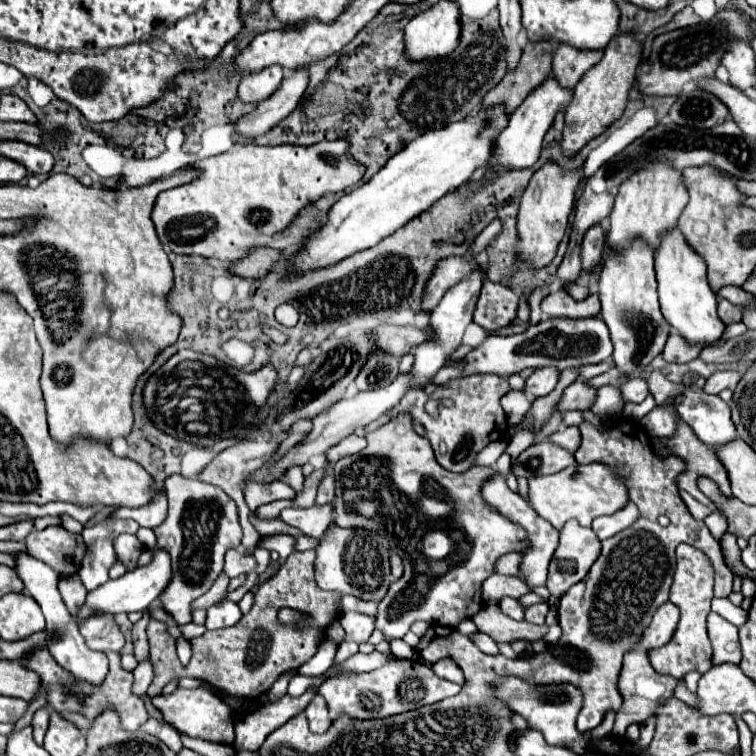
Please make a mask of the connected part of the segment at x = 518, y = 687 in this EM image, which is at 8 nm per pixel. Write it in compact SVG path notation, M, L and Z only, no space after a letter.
M506 678L498 684L498 688L494 688L496 696L500 700L504 700L516 714L524 716L532 728L540 730L546 738L548 744L552 746L562 746L566 740L590 740L590 732L584 732L580 734L574 726L576 722L576 716L578 716L578 710L580 710L580 702L582 702L582 696L580 692L570 686L570 684L556 684L556 686L530 686L526 684L524 680L520 678Z

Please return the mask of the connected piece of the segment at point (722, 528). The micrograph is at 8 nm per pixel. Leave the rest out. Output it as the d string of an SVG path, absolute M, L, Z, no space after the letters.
M712 512L708 518L706 518L706 526L708 526L708 530L712 532L712 536L716 538L716 540L720 540L722 538L722 534L726 532L726 528L728 528L728 524L726 524L726 516L722 516L722 512Z

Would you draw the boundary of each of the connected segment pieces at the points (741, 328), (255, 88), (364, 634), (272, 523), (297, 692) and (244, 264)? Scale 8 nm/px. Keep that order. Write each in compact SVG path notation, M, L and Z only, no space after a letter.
M740 322L740 324L730 324L726 330L724 330L724 336L716 342L716 346L720 346L720 344L724 344L726 340L730 340L730 338L736 338L736 336L740 336L740 334L744 334L746 332L746 326Z
M278 66L264 68L262 72L248 72L240 80L238 98L242 102L258 104L258 102L266 100L268 96L272 96L274 90L280 86L280 82L282 82L282 68L278 68Z
M344 612L340 618L340 624L346 630L344 640L352 640L356 644L366 642L374 632L374 620L374 616L366 616L360 612Z
M252 512L250 514L250 521L261 537L290 535L297 539L304 535L299 529L285 524L279 518L260 519L256 517L255 513Z
M296 672L296 674L292 674L292 678L290 678L288 694L290 694L290 696L302 696L304 692L308 692L308 690L312 690L312 688L314 688L314 692L316 692L322 682L326 682L328 678L330 678L328 674L320 674L320 676L314 676L314 678L308 678L308 676L302 676L300 672Z
M254 248L254 252L250 252L250 256L244 256L236 262L232 262L228 266L228 270L236 276L250 276L250 278L258 278L264 276L274 262L278 262L280 258L286 258L282 252L272 250L272 248Z

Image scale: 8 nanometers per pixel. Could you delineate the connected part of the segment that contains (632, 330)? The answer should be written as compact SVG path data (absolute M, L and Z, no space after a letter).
M630 240L622 248L622 256L606 256L606 268L598 280L600 290L600 318L610 330L614 344L614 364L626 376L638 376L662 352L670 334L670 324L660 312L656 278L654 278L654 250L646 240Z

